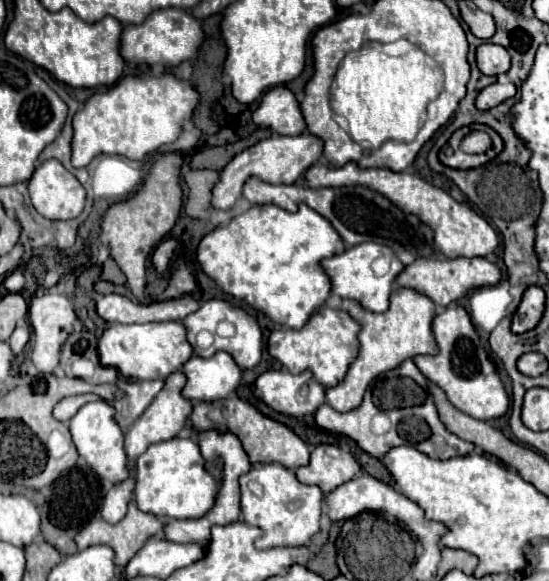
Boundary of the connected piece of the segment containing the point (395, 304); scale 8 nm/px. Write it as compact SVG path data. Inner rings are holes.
M396 289L390 295L390 307L386 313L368 313L364 311L356 301L344 299L342 301L342 309L360 323L360 333L358 333L358 355L356 359L350 363L350 369L344 377L342 383L338 383L336 387L326 389L326 401L336 409L336 411L350 411L354 407L358 407L362 403L364 391L370 385L370 381L388 371L398 367L404 359L416 357L416 355L434 355L438 353L434 335L432 335L432 319L434 319L434 303L412 291L412 289Z

